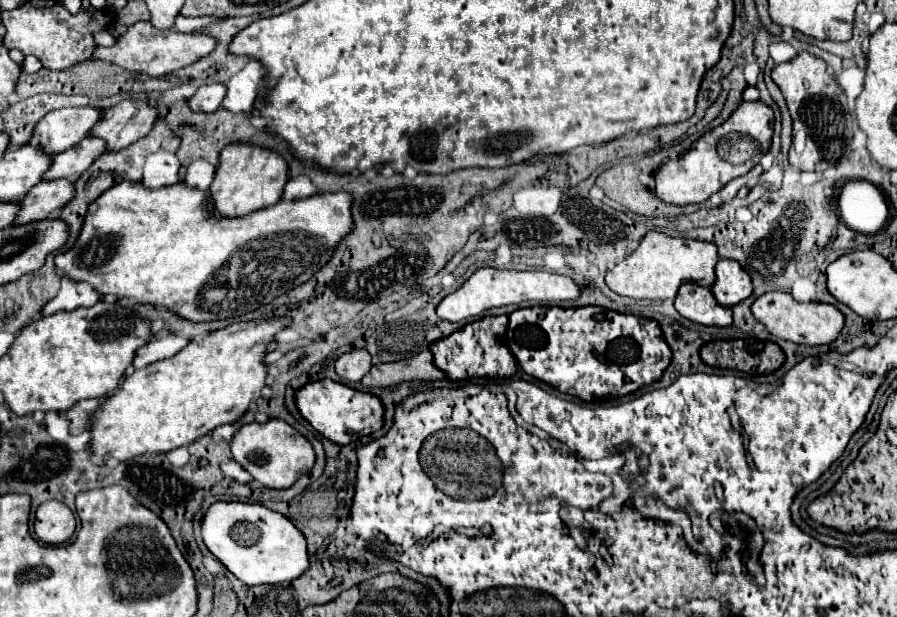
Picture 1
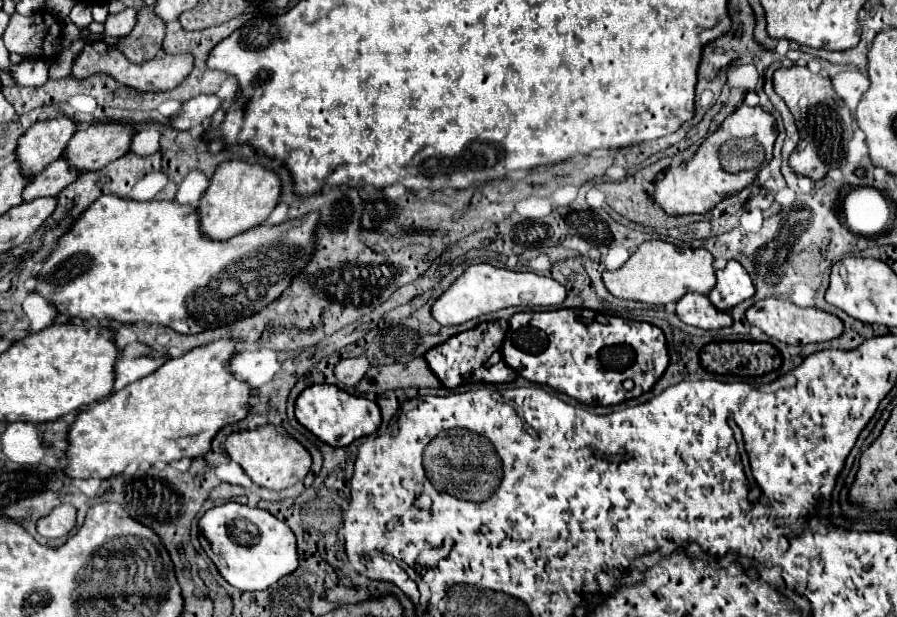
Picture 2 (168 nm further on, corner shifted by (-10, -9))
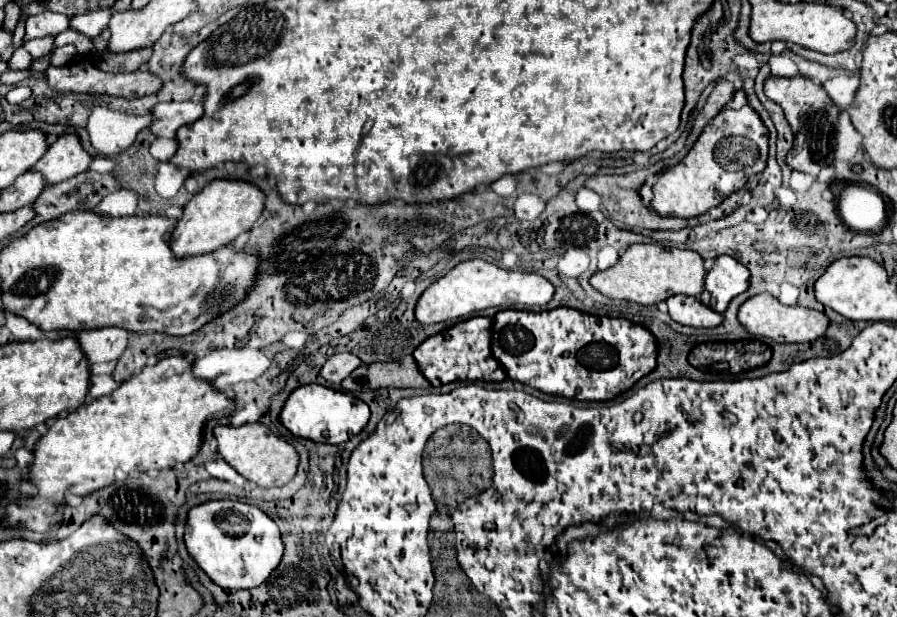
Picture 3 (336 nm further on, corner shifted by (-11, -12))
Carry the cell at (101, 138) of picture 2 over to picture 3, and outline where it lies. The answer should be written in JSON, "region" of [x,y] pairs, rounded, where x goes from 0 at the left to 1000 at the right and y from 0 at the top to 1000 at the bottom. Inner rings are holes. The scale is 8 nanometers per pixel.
{"region":[[[76,216],[76,219],[67,219],[54,241],[54,248],[36,271],[36,277],[45,277],[51,290],[54,290],[54,300],[62,300],[67,293],[74,293],[82,284],[89,284],[94,277],[98,277],[100,264],[105,261],[105,254],[91,238],[91,225],[85,219],[85,216]]]}

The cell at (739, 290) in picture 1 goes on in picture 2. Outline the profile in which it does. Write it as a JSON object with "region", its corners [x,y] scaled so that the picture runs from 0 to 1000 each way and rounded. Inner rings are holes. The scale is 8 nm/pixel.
{"region":[[[819,421],[810,425],[808,434],[797,441],[797,447],[799,447],[799,460],[788,476],[788,483],[795,489],[795,496],[799,496],[806,506],[813,506],[817,496],[842,476],[835,444]]]}

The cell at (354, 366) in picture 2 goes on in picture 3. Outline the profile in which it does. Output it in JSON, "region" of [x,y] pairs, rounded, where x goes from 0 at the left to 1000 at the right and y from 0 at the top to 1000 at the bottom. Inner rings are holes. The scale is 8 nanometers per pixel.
{"region":[[[375,572],[361,588],[357,608],[366,621],[379,624],[392,605],[392,598],[399,598],[401,592],[404,592],[404,585],[395,572]]]}

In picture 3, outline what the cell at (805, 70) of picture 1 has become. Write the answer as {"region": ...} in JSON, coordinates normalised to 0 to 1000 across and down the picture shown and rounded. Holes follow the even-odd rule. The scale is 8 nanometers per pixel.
{"region":[[[885,122],[885,125],[856,125],[852,135],[852,151],[856,160],[867,167],[874,177],[874,186],[885,212],[885,238],[876,251],[876,264],[885,277],[901,280],[905,287],[912,287],[914,274],[928,264],[930,254],[930,235],[932,235],[932,216],[934,216],[934,173],[923,157],[921,144],[912,135],[907,135],[901,125]]]}

